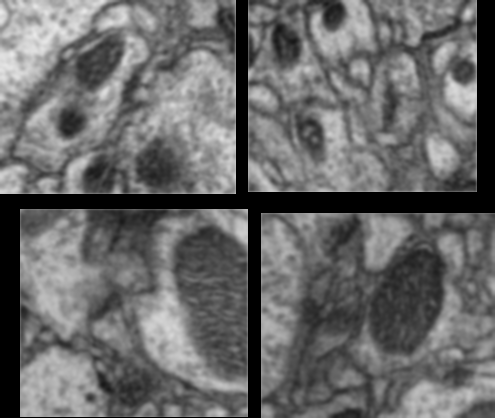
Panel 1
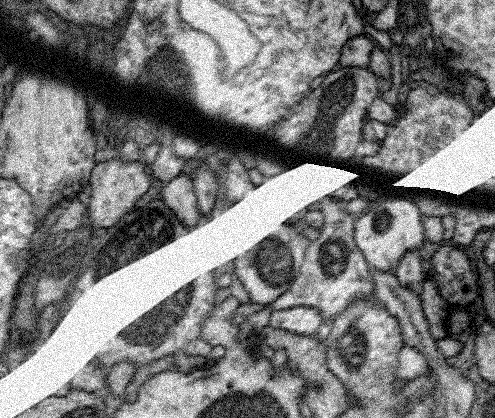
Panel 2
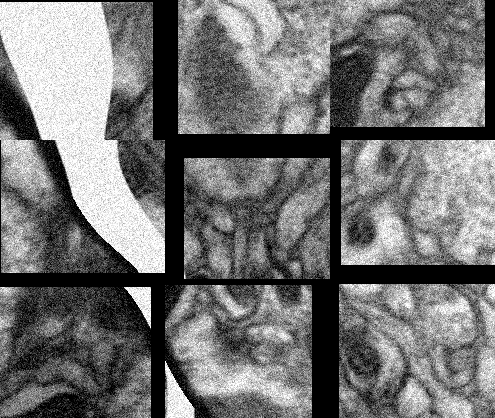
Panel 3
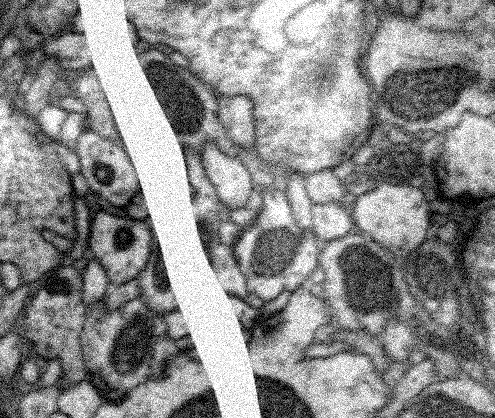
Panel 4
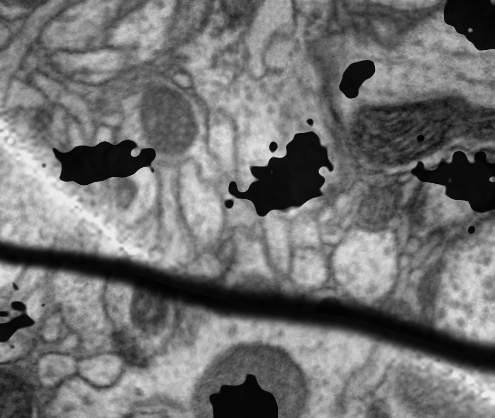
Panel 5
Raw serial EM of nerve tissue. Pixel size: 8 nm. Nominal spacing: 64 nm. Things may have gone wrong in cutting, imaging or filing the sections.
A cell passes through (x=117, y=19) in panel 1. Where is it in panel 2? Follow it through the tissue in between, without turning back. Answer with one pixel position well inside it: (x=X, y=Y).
(x=358, y=53)

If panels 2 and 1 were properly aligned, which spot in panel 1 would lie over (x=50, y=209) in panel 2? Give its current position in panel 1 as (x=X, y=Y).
(x=326, y=251)

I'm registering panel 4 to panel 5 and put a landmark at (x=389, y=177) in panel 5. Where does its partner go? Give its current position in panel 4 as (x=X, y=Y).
(x=409, y=134)

